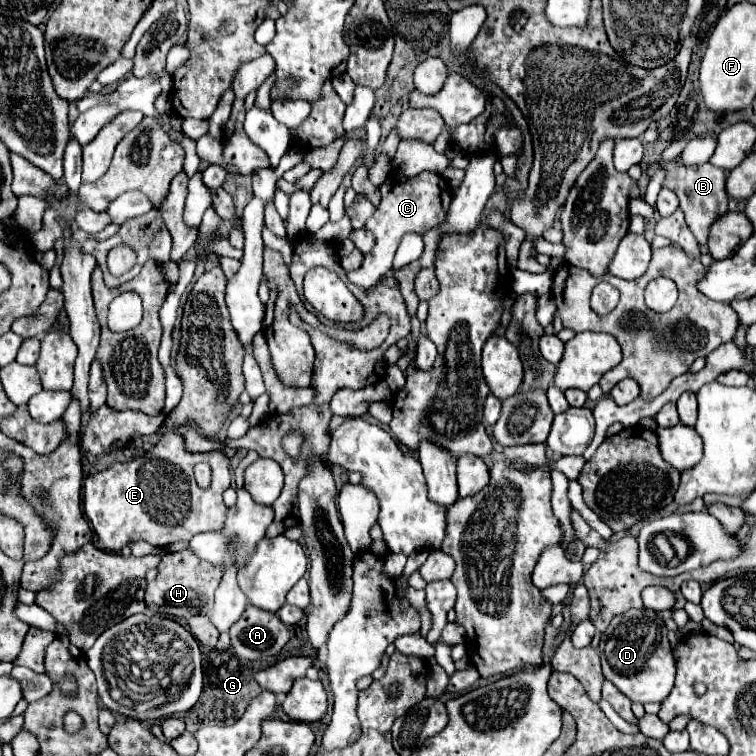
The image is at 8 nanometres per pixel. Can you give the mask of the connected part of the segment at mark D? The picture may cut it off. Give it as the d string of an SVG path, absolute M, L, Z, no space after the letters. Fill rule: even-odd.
M629 609L623 615L615 615L601 635L599 643L603 675L631 701L651 703L663 701L675 681L675 659L667 639L667 627L661 615L651 609Z

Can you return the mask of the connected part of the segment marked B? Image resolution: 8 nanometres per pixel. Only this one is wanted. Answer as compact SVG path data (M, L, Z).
M659 159L659 161L655 161L655 163L651 163L647 167L647 179L651 179L657 169L663 169L665 171L663 187L671 189L677 195L679 209L685 213L685 221L687 221L689 229L697 237L699 245L705 245L711 223L721 213L727 213L729 195L725 191L725 171L719 169L719 167L715 167L715 165L711 165L711 163L703 163L703 165L683 165L679 159L673 159L673 161Z

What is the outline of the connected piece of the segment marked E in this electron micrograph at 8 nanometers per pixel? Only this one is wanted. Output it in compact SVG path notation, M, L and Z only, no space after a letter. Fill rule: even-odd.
M169 429L161 435L157 445L147 451L141 457L135 457L125 463L113 463L109 469L93 473L83 483L83 511L97 535L97 539L103 543L109 551L119 551L123 545L129 545L133 541L147 541L155 547L165 547L177 539L189 541L197 533L207 531L221 531L227 515L227 507L223 503L223 491L231 485L229 479L229 461L223 451L211 451L211 453L187 453L183 447L183 437L179 431ZM199 461L211 463L213 469L213 483L209 489L201 489L195 483L193 467Z

